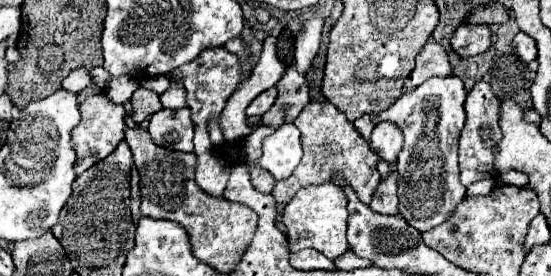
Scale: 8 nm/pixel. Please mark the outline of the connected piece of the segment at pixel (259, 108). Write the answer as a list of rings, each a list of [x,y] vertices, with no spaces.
[[[275,86],[269,88],[269,90],[265,90],[265,92],[261,92],[261,94],[249,104],[247,116],[249,116],[249,118],[253,118],[253,116],[261,118],[261,116],[275,104],[275,98],[277,98],[277,88],[275,88]]]

